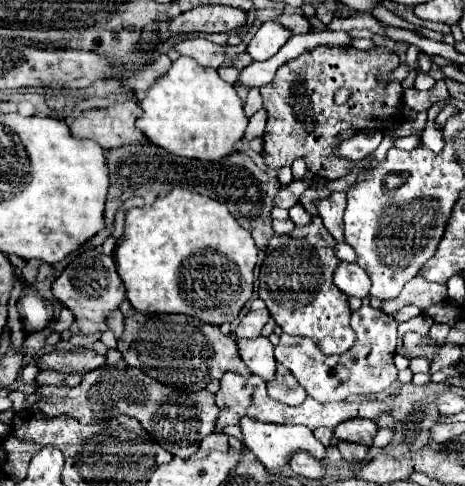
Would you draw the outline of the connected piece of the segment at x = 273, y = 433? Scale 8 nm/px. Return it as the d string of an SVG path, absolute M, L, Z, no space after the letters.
M244 416L240 420L240 430L244 434L244 446L268 468L268 470L278 470L282 466L286 466L292 458L294 452L302 450L308 452L310 456L314 456L316 460L322 460L326 456L326 450L322 446L320 440L314 438L312 430L306 426L282 426L282 424L268 424L268 422L258 422L252 420L248 416Z

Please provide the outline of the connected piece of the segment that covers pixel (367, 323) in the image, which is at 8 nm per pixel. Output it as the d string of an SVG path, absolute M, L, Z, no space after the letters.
M364 304L360 310L352 312L350 326L356 332L356 342L344 354L326 356L308 336L292 336L292 334L282 334L278 346L274 348L276 360L282 362L296 376L296 380L306 388L308 396L320 402L346 400L350 396L362 396L362 394L364 396L378 394L396 380L398 374L394 366L396 336L398 336L396 318Z

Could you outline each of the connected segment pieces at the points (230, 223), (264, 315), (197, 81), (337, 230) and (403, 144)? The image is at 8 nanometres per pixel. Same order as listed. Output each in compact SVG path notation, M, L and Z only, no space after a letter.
M174 188L166 196L160 196L150 206L132 208L126 212L124 234L116 246L114 260L120 280L126 288L126 298L132 308L142 314L188 314L208 324L232 322L244 304L252 298L254 288L254 264L258 248L248 230L244 230L228 208L210 196Z
M252 310L252 312L244 314L244 318L240 320L234 334L240 338L256 338L256 336L260 336L260 330L268 322L268 318L270 318L268 310Z
M184 56L156 78L140 100L140 108L144 114L136 120L136 126L144 136L152 144L182 158L220 160L234 150L248 124L236 88L224 82L214 68L200 66L196 60Z
M332 192L328 198L316 200L316 210L318 216L322 218L326 230L334 236L334 240L342 242L344 240L344 232L342 232L342 214L346 208L346 192Z
M410 135L396 139L394 141L394 146L402 150L412 150L420 146L420 142L422 142L420 136Z

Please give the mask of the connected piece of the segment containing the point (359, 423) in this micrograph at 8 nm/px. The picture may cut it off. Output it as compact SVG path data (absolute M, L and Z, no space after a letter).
M356 418L356 420L348 420L344 424L338 424L334 428L334 438L332 438L332 446L338 440L346 440L346 442L356 442L356 444L364 444L364 446L372 446L374 436L378 434L378 424L374 420L366 420L366 418Z

